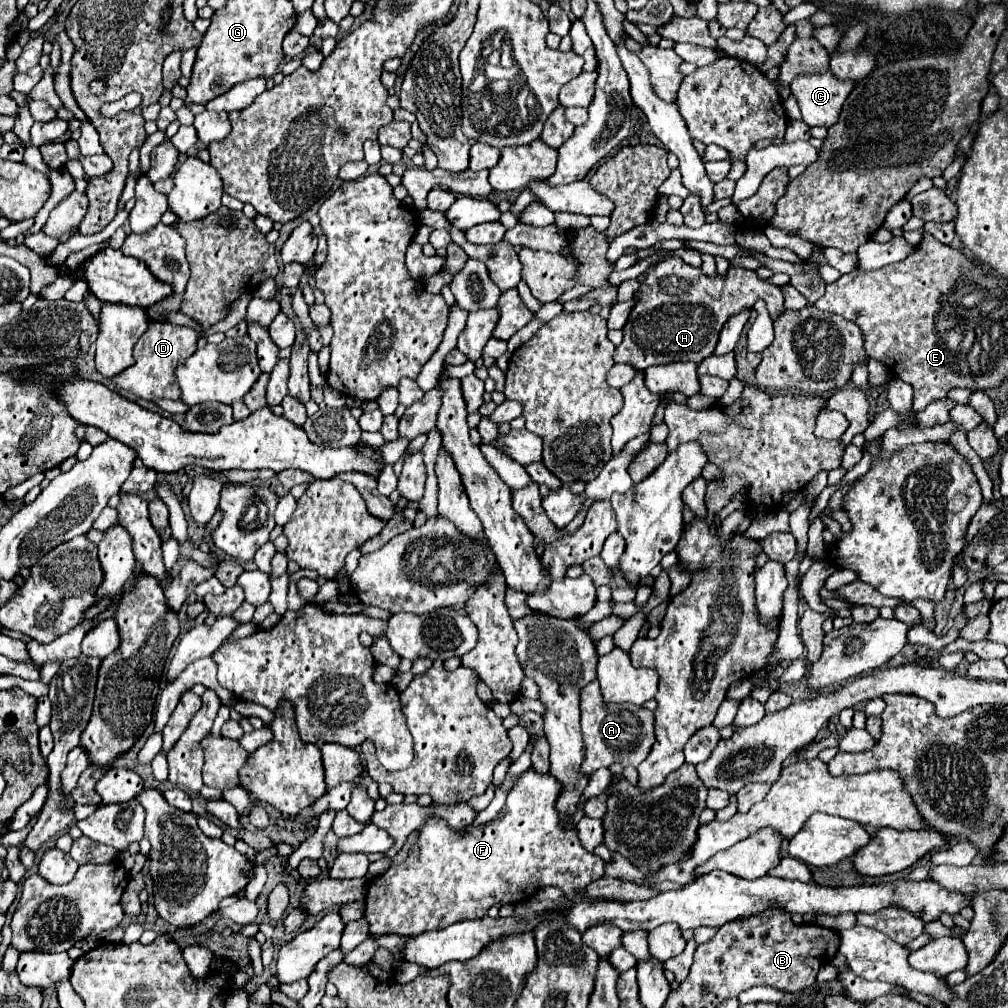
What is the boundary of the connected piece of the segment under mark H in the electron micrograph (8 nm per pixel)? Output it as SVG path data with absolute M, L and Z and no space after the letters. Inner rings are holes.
M680 257L664 259L652 265L634 295L636 305L630 311L626 323L624 341L616 347L614 361L628 363L644 371L650 365L674 363L674 361L694 361L714 353L722 325L738 313L740 309L752 307L758 299L764 299L772 321L776 321L784 309L784 297L780 287L770 285L750 269L728 269L728 281L722 277L706 279L700 269L684 263Z

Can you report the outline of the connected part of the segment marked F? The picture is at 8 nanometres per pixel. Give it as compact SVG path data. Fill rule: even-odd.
M534 767L526 769L512 785L512 789L508 791L508 799L506 799L506 807L498 813L498 817L478 829L470 829L470 833L466 835L458 835L454 833L452 829L448 829L448 825L444 825L444 821L428 821L428 825L424 825L424 829L420 831L420 839L416 841L416 845L410 849L408 853L408 859L402 863L402 865L396 865L396 867L390 867L386 873L382 873L380 877L372 879L370 885L368 885L368 893L366 893L366 921L370 923L370 933L372 935L384 935L384 933L398 933L398 935L420 935L420 933L426 933L426 931L434 931L434 929L446 929L448 925L452 923L458 923L458 921L466 921L466 919L480 919L486 915L486 911L500 903L520 903L524 899L530 899L540 887L546 887L546 885L554 885L554 887L560 887L564 891L566 897L572 897L572 901L582 901L582 899L574 899L576 897L576 891L578 889L584 889L584 885L600 879L604 875L604 861L586 851L582 845L580 845L580 839L578 839L578 831L572 823L568 825L562 825L562 819L560 819L560 813L556 809L556 801L558 797L562 795L562 789L564 785L552 777L550 773L538 773Z

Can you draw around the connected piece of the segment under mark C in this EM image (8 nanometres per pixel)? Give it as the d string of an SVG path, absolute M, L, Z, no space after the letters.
M826 71L816 75L800 75L796 81L792 81L790 91L798 101L802 121L808 127L832 127L838 121L842 103L852 87L852 81L836 81L836 77Z

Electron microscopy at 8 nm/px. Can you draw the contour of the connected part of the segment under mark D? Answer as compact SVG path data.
M150 323L146 333L134 345L134 365L112 377L114 385L130 391L136 397L158 401L158 399L178 399L180 387L176 381L178 365L196 351L198 333L190 327L180 327L172 323Z

